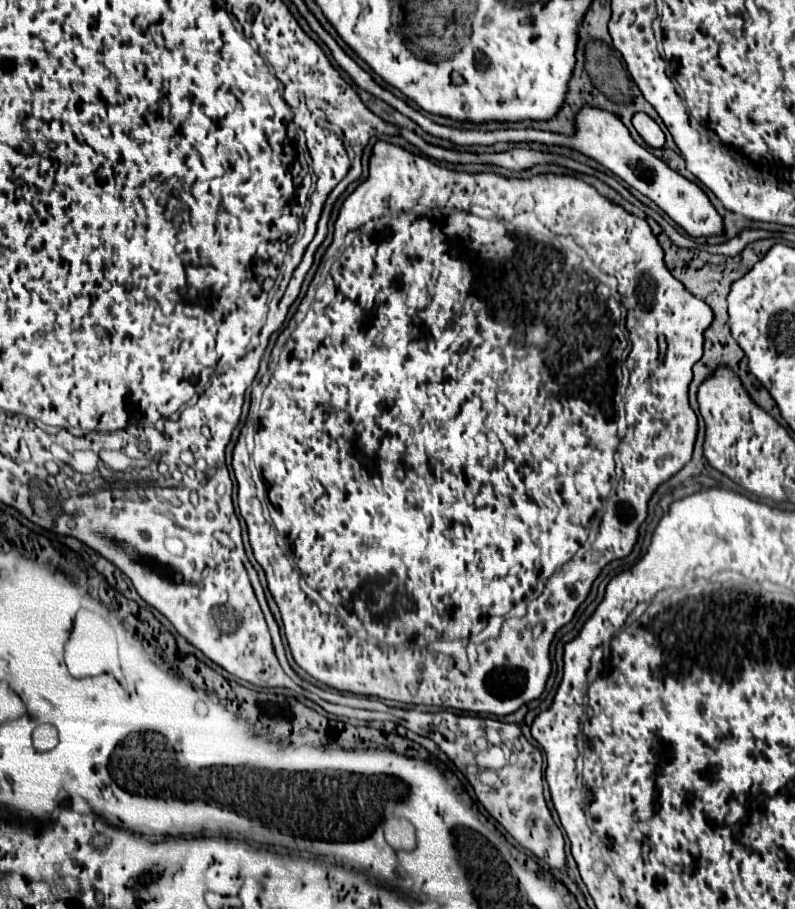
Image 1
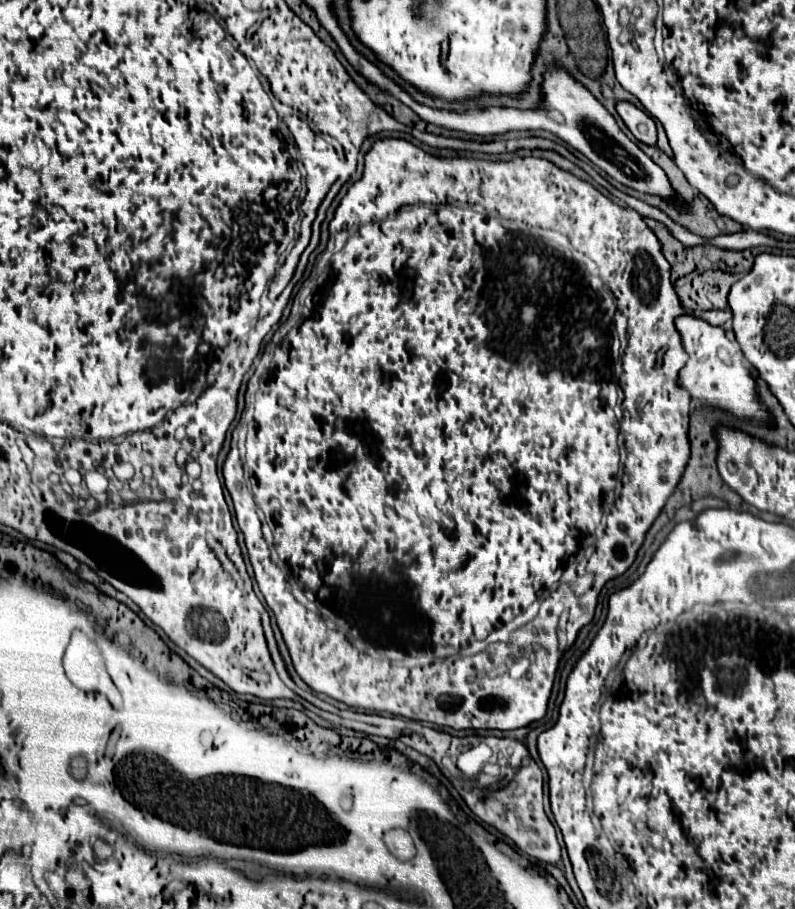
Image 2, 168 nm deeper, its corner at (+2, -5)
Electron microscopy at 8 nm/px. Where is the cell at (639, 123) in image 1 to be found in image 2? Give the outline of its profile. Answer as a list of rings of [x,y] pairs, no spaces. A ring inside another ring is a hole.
[[[621,101],[617,103],[617,113],[619,117],[625,121],[625,125],[629,127],[629,131],[645,145],[657,145],[657,129],[655,129],[655,121],[641,109],[637,109],[635,105]]]

